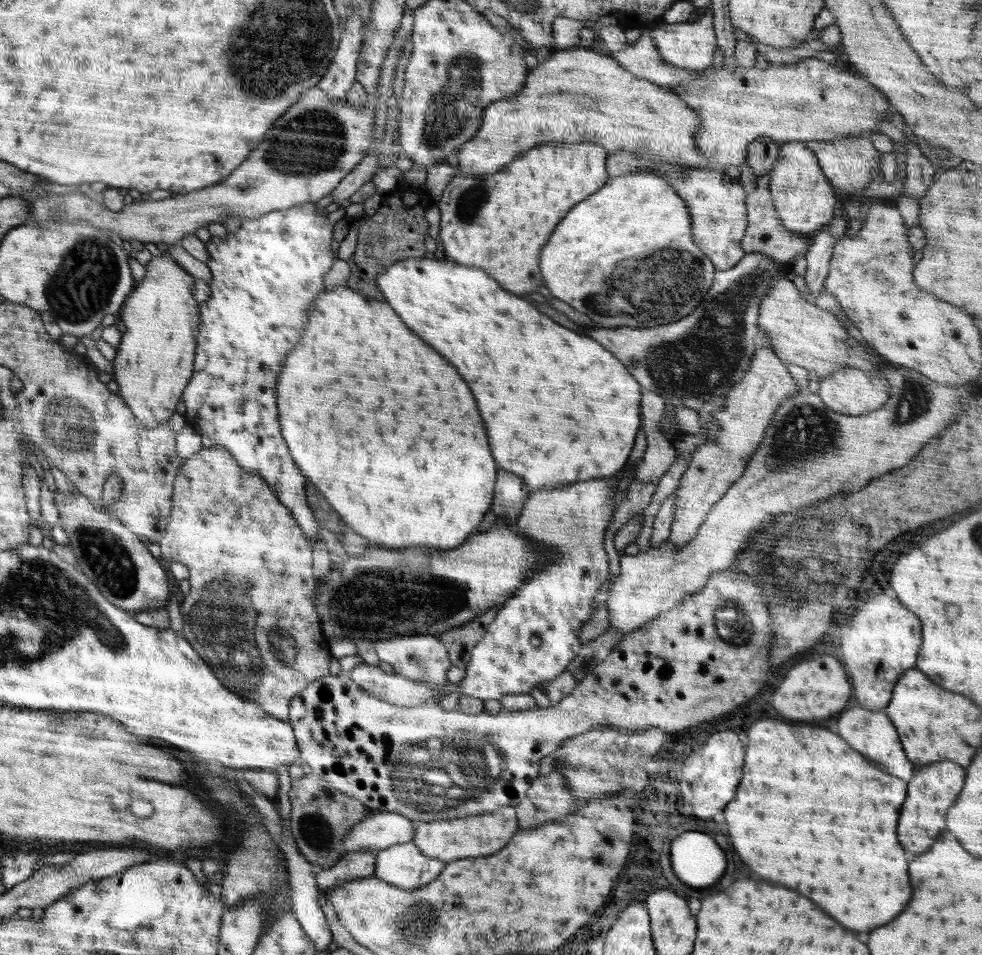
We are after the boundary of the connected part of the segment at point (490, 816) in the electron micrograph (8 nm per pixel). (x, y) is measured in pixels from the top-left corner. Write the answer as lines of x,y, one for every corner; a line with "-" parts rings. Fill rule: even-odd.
505,806
494,812
466,818
418,822
411,841
424,856
450,863
462,858
490,856
504,848
518,830
515,807

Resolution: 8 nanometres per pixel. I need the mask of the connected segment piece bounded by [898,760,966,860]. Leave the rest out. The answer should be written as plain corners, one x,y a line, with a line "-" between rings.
948,760
916,770
916,774
908,782
908,800
904,802
900,810
900,818
898,818
900,820
898,822
898,842
906,850
908,860
924,854
924,850
928,850
934,844
940,830
945,828
946,812
956,802
956,796
960,794
964,786
964,778
966,778
964,768

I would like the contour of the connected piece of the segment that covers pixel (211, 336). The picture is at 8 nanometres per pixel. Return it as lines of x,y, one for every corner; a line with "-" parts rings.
313,202
247,218
241,224
237,232
227,234
225,241
212,236
210,242
205,244
210,257
206,265
212,275
208,286
213,296
200,303
194,373
182,395
186,405
183,417
188,422
194,422
206,437
211,438
212,444
228,449
244,470
259,474
279,501
292,512
296,524
312,546
320,529
307,503
305,486
308,480
293,461
282,436
276,390
266,388
276,388
278,372
282,370
288,352
298,342
300,330
304,330
308,312
312,310
312,300
324,292
324,275
330,271
336,258
333,226
328,222
327,213

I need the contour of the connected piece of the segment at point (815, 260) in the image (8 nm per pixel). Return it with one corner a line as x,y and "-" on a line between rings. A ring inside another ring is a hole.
825,226
819,230
806,254
807,271
804,278
810,294
806,296
809,303
814,303
818,294
825,290
824,281
830,270
829,262
832,258
834,244
836,244
836,240
832,238
829,229
829,226

